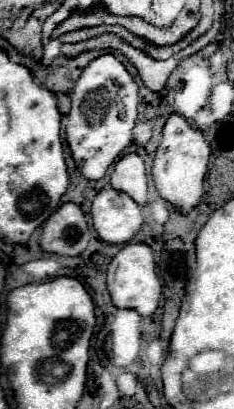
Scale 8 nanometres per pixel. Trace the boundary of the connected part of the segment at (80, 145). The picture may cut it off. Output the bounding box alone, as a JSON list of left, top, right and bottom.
[65,56,137,180]

